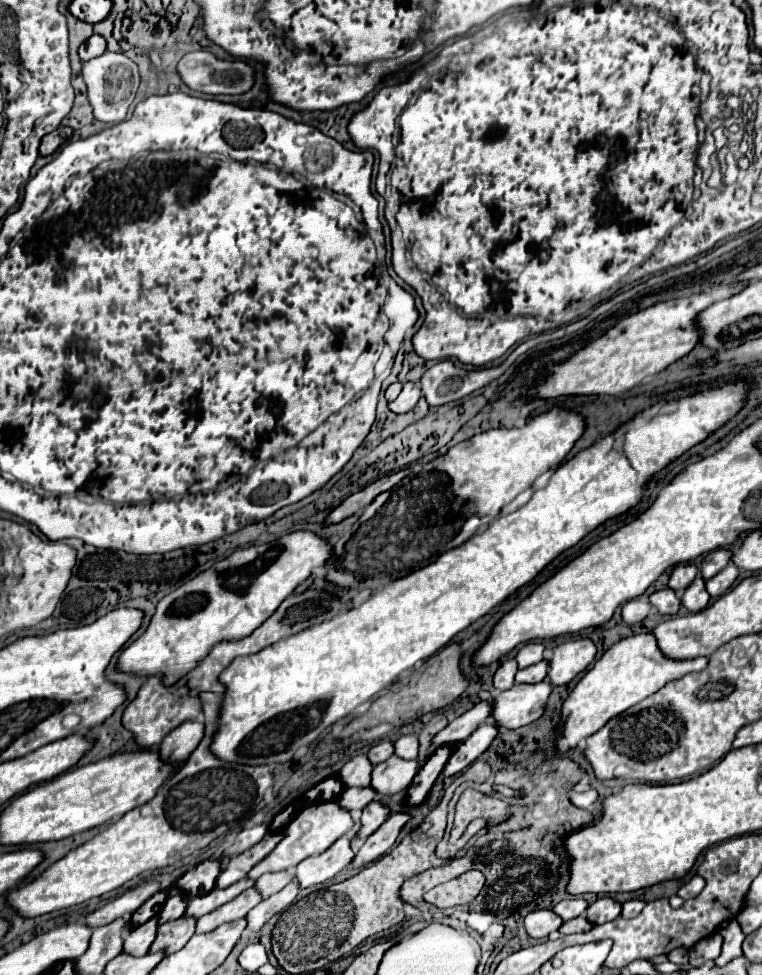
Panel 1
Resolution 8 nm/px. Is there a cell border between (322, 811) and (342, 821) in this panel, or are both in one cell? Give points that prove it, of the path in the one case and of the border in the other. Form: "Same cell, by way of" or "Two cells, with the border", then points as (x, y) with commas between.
Same cell, by way of (329, 818)

